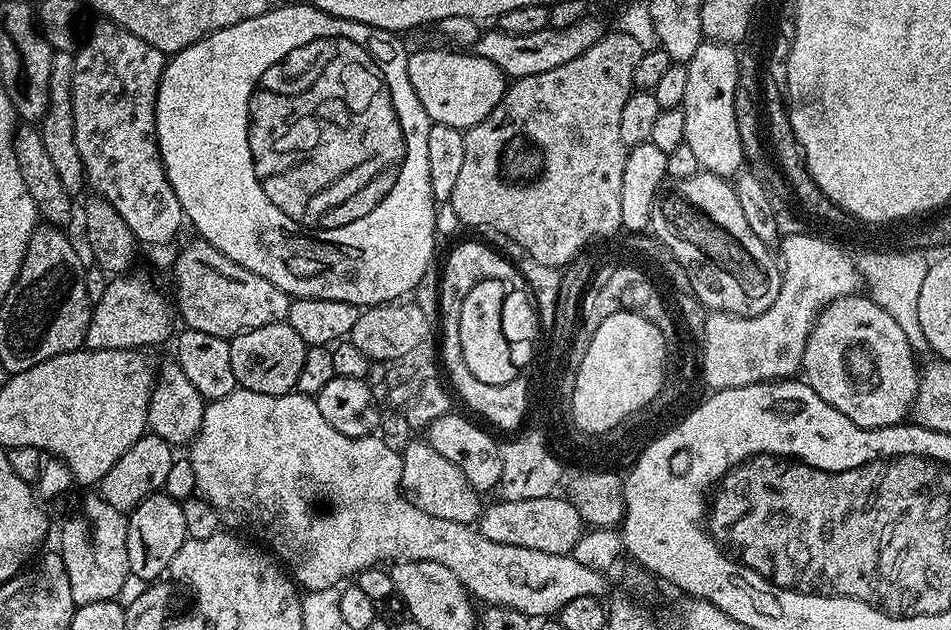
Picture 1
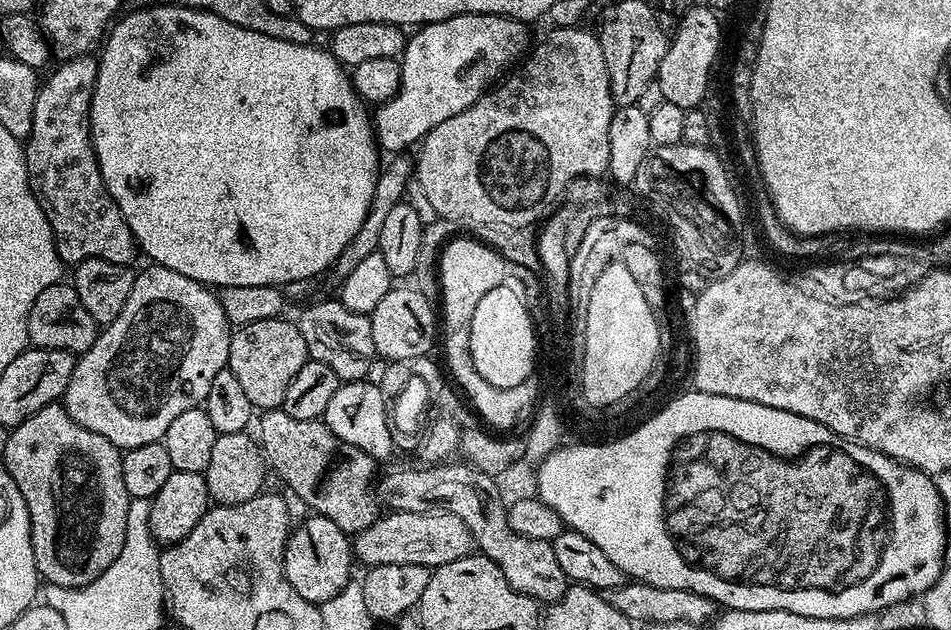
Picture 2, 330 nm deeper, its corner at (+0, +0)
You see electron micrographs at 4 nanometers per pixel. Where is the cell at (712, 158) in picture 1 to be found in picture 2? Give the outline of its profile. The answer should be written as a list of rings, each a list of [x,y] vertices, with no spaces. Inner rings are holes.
[[[695,6],[679,17],[671,33],[666,58],[662,58],[655,80],[662,86],[665,100],[674,102],[674,106],[682,106],[686,110],[699,109],[704,103],[708,92],[708,66],[710,62],[717,62],[720,52],[720,20],[715,15],[719,16],[711,7]]]

